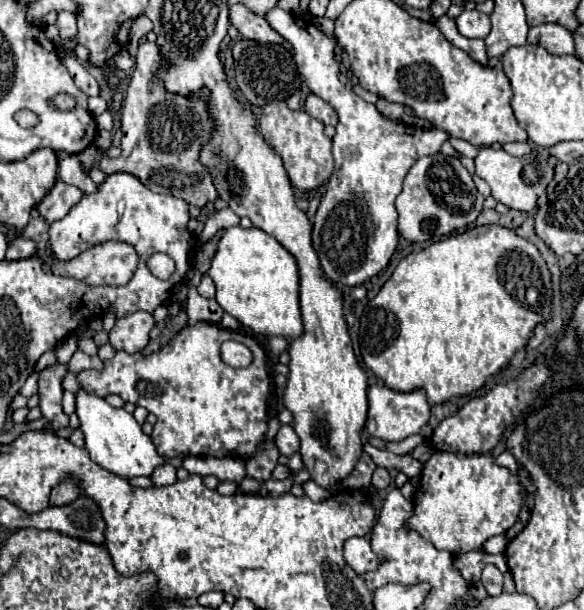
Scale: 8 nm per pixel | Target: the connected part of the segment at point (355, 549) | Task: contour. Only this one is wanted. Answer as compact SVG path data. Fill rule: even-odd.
M348 538L344 544L344 560L356 574L376 570L380 558L374 554L368 538Z

